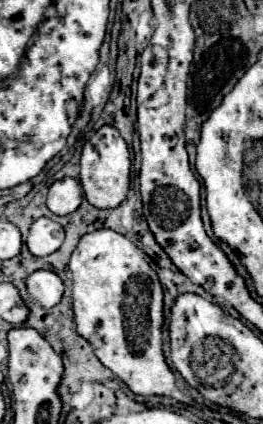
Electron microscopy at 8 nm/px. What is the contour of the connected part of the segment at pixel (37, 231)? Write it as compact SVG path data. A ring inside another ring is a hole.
M41 217L31 225L31 231L27 237L27 247L33 255L45 257L45 255L55 253L61 247L63 239L65 239L63 227L47 217Z

